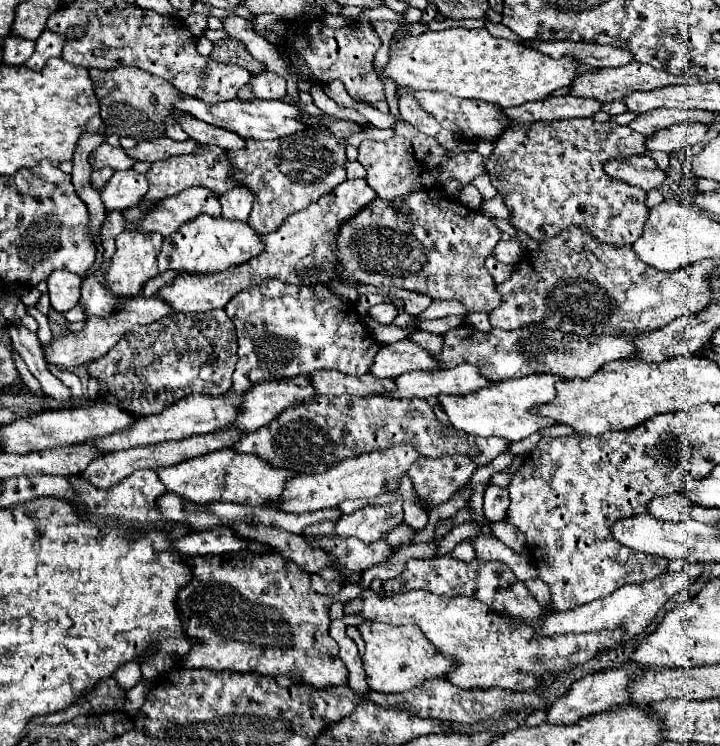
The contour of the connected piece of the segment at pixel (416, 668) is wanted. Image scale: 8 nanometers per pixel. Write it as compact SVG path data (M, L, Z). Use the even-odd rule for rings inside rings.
M364 622L356 626L362 640L364 640L364 670L366 670L366 682L370 690L376 692L404 692L408 688L414 688L416 684L422 684L428 678L444 678L448 668L452 668L452 660L446 656L440 656L428 640L424 640L422 632L414 628L414 624L408 626L392 626L392 624L376 624L376 622Z

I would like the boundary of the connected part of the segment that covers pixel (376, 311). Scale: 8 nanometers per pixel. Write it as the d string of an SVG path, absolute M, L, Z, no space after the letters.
M378 304L378 306L368 308L368 314L370 314L374 320L382 322L382 324L390 324L390 322L396 318L398 310L396 310L392 304Z

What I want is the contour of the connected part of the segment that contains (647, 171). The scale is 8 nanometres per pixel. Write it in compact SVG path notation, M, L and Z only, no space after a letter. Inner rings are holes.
M632 156L624 160L610 160L606 164L606 172L612 178L624 180L632 186L640 186L642 190L652 190L660 186L666 178L666 172L658 168L658 164L650 156Z

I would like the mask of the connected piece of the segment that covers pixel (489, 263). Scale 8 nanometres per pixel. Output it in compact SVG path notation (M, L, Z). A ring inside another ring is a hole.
M488 256L488 258L486 258L486 268L488 268L488 272L492 274L492 278L494 278L496 284L508 280L508 276L510 276L510 272L512 272L512 266L510 266L510 264L498 262L494 256Z

